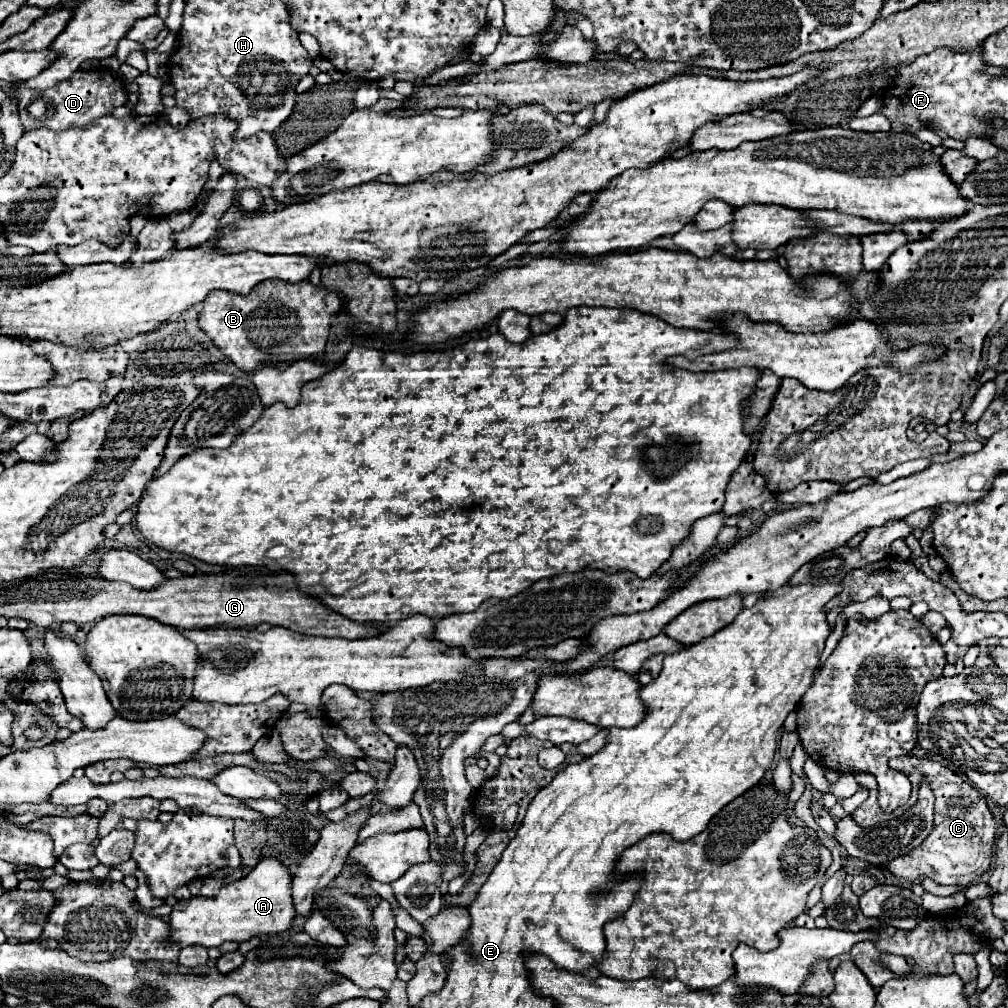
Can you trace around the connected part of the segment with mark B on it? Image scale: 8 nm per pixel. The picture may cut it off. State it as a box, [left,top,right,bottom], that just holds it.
[199,280,341,372]

